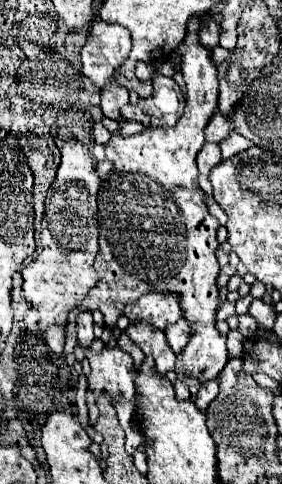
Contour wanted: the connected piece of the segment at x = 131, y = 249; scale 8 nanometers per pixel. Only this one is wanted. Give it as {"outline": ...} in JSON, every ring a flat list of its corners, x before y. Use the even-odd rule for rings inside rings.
{"outline":[[193,19,189,23,189,33,183,41,183,57,181,57,181,71,187,83,187,101,183,115,173,127,165,129,145,129,139,135,111,135,109,143,105,145,107,159,115,163,113,171,103,179,99,189,99,253,95,257,95,271,99,275,97,285,87,293,87,297,75,307,77,311,87,309,99,309,105,317,105,327,115,329,117,319,123,315,123,307,127,303,137,301,145,293,173,293,181,299,183,317,193,327,191,339,177,355,177,381,175,381,175,393,179,399,193,401,199,387,205,381,211,381,219,375,219,371,227,363,227,336,221,333,215,325,215,313,221,305,219,301,219,287,217,277,221,271,221,265,217,263,217,229,219,221,209,215,207,211,207,195,201,191,197,177,197,163,195,157,205,145,203,129,217,111,217,69,211,61,211,51,205,49,199,43,199,29,205,21]]}

